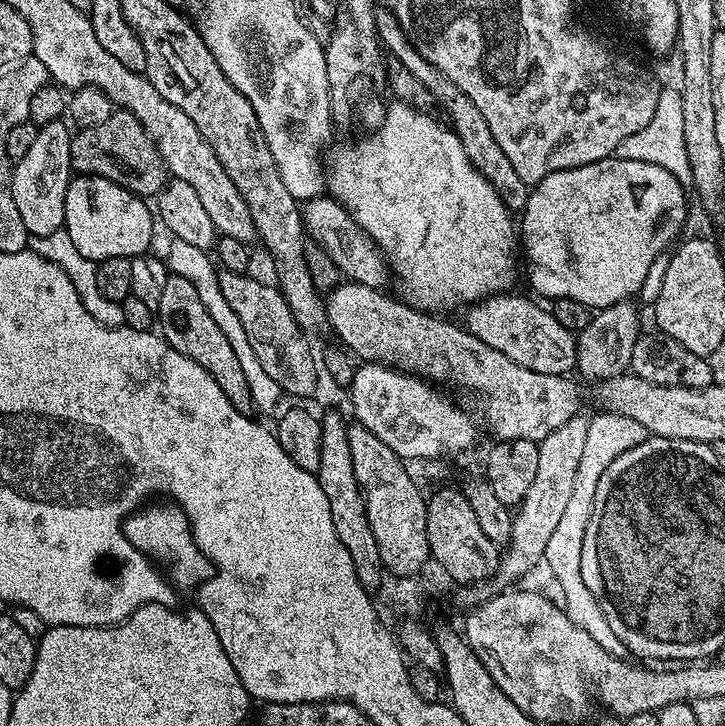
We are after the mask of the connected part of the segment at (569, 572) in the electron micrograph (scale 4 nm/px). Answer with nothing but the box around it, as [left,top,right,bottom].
[543,411,650,658]

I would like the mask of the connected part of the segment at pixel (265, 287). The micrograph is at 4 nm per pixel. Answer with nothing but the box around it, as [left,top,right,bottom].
[218,272,318,396]

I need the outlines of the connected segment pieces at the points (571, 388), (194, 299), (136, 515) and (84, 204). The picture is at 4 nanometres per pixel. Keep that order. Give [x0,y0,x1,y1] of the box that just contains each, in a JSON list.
[[326,282,581,442],[154,274,253,414],[123,502,213,588],[64,175,154,262]]

